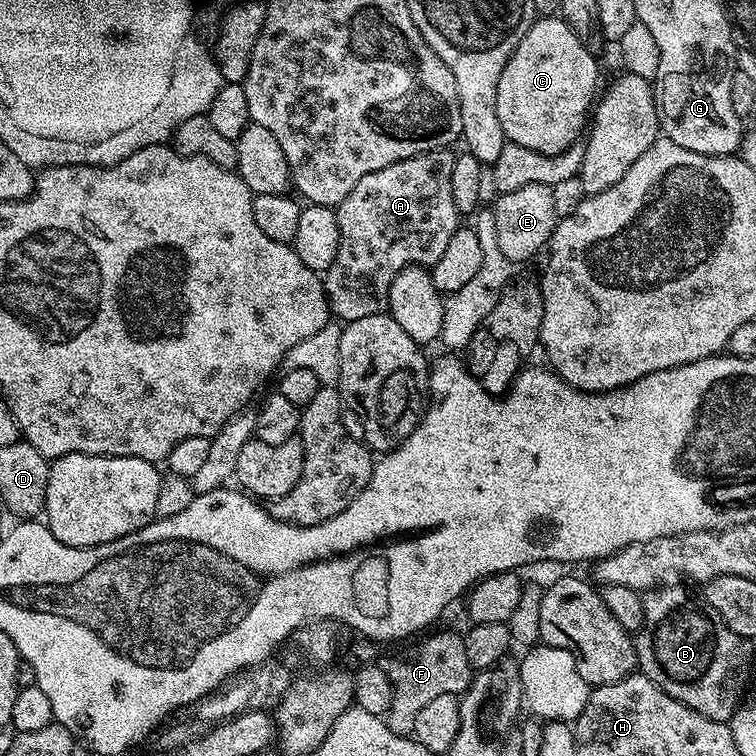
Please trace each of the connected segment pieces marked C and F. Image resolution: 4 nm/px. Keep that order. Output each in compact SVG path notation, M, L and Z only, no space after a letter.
M559 15L533 20L522 42L518 42L514 54L510 54L506 70L502 70L502 78L498 78L496 105L505 141L538 150L547 156L564 152L571 144L577 143L589 123L598 96L596 83L600 80L600 68L596 65L596 59L593 52L578 38L578 34L574 34L574 30L570 30L570 26Z
M429 631L420 638L422 640L412 642L417 644L409 643L409 648L401 656L394 657L392 664L387 665L394 698L386 719L390 730L399 736L412 736L418 710L424 709L434 698L439 698L442 694L460 696L472 684L474 669L470 666L470 658L466 658L463 635L459 631L436 631Z

